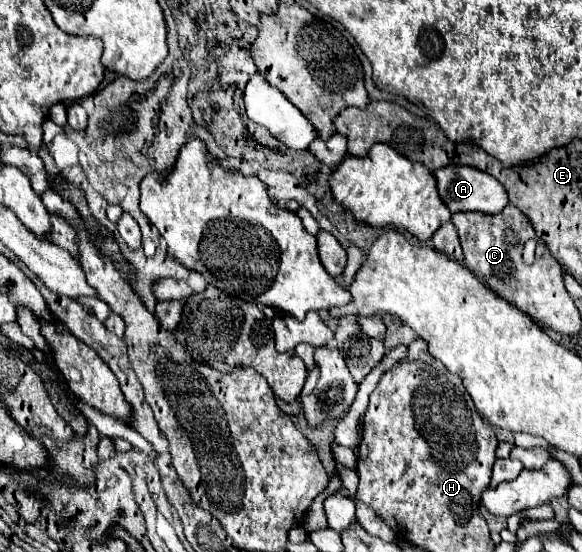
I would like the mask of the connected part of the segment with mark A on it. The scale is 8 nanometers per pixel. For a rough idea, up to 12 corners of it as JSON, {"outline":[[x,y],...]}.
{"outline":[[472,166],[432,172],[450,212],[498,214],[504,186]]}

